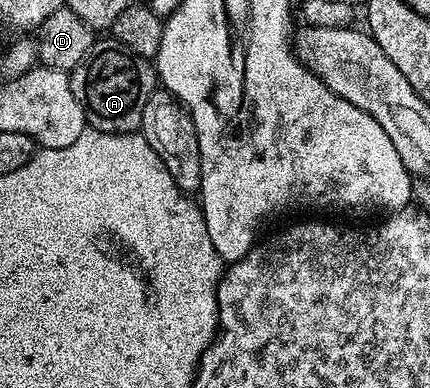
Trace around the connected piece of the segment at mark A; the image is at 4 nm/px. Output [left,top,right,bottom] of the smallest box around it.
[69,38,156,132]

